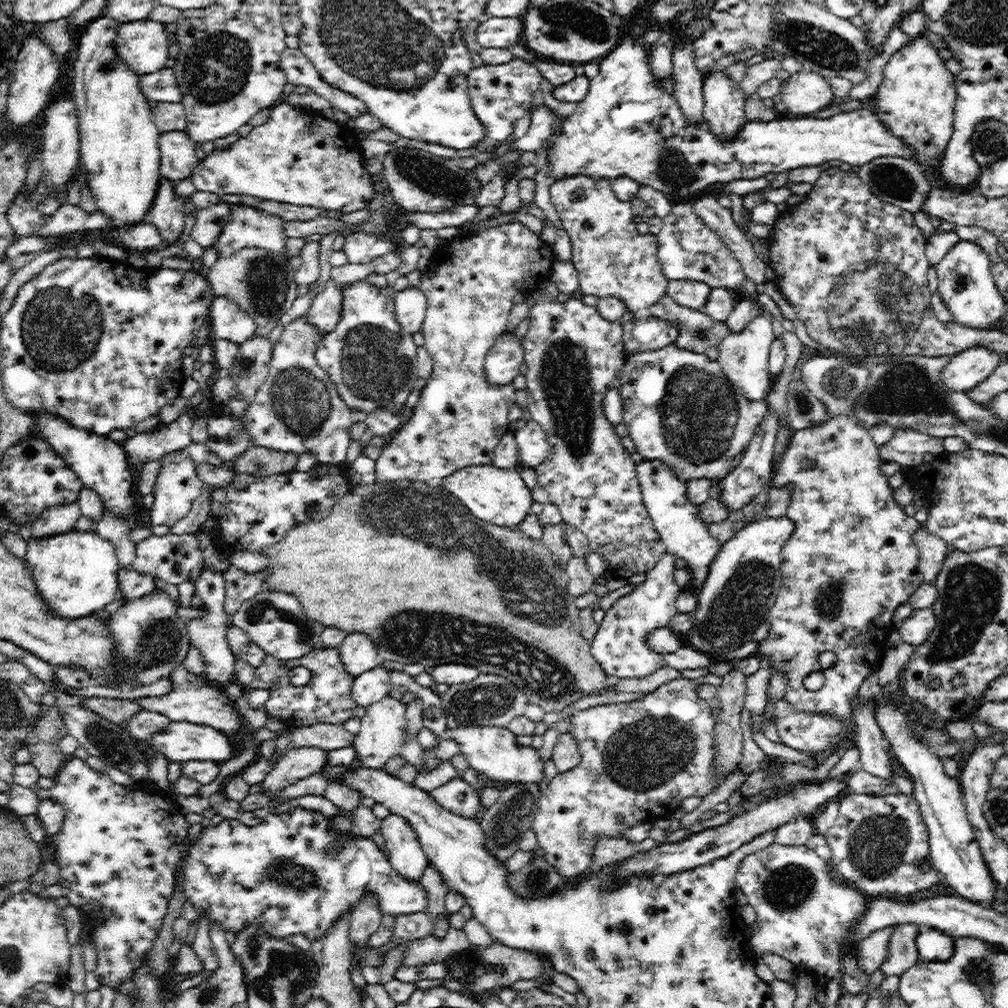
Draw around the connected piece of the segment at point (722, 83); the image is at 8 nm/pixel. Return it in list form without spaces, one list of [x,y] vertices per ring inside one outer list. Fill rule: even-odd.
[[[723,72],[709,73],[703,78],[703,94],[704,118],[710,132],[716,138],[732,141],[736,132],[742,130],[742,126],[749,121],[744,112],[746,97],[740,89],[740,84],[726,77]]]

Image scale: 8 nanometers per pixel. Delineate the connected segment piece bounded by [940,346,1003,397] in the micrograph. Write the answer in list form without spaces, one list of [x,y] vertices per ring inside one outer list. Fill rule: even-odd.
[[[976,346],[974,349],[966,349],[958,354],[952,356],[948,361],[948,364],[942,370],[940,374],[940,380],[947,390],[951,392],[960,392],[960,397],[966,390],[972,390],[976,384],[984,382],[995,368],[1000,364],[1003,359],[1000,352],[994,352],[993,350],[988,350],[983,346]]]

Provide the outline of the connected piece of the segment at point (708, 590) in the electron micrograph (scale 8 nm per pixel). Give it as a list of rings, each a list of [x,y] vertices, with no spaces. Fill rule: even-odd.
[[[763,516],[756,522],[749,523],[738,531],[735,536],[721,544],[721,550],[712,565],[708,578],[700,586],[700,593],[696,596],[698,606],[692,612],[692,631],[683,638],[686,646],[696,649],[711,657],[727,654],[744,646],[753,639],[758,626],[769,623],[770,608],[775,605],[777,594],[781,586],[780,566],[781,553],[784,542],[795,532],[795,522],[786,516],[782,518],[768,518]]]

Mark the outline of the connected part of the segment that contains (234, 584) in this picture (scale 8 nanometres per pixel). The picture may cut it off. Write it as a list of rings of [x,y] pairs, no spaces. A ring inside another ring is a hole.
[[[231,565],[222,576],[226,581],[224,611],[228,615],[238,612],[246,600],[263,590],[265,573],[246,573]]]

